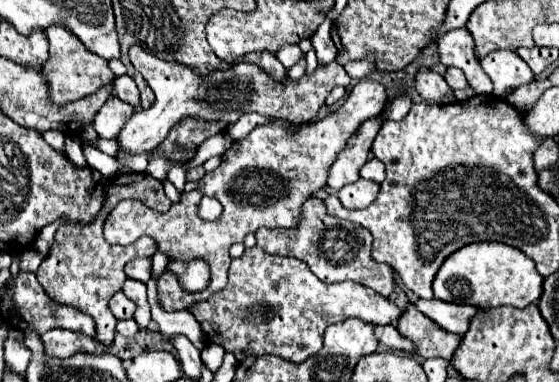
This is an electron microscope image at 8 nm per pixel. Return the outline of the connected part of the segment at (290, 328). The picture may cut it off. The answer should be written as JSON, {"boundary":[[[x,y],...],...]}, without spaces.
{"boundary":[[[261,247],[245,249],[245,253],[239,259],[233,259],[229,267],[227,287],[211,295],[211,299],[195,303],[195,307],[191,307],[189,313],[193,313],[193,317],[199,321],[205,343],[219,343],[227,353],[241,351],[247,355],[277,355],[293,363],[303,363],[307,357],[319,353],[323,345],[323,331],[333,323],[357,317],[367,323],[389,325],[401,317],[397,305],[391,303],[387,297],[377,295],[373,289],[367,289],[353,281],[325,285],[319,277],[311,273],[311,269],[303,261],[297,261],[293,257],[271,255],[267,251],[261,251]]]}

